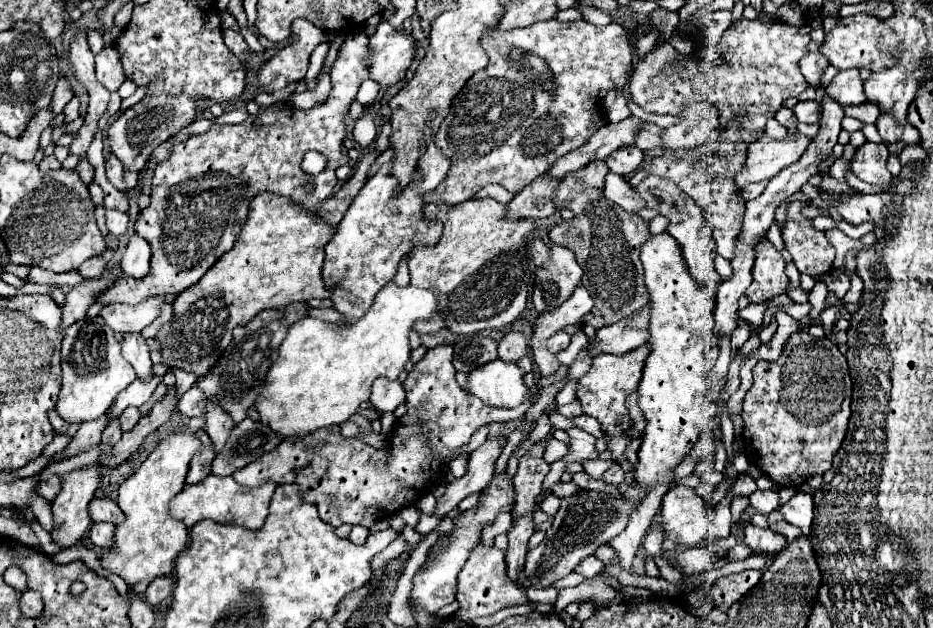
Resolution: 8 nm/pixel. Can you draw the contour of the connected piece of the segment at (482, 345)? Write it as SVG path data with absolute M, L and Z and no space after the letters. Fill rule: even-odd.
M464 336L454 344L454 368L456 372L470 374L470 370L484 366L498 358L496 354L496 342L492 338L476 338L476 336Z

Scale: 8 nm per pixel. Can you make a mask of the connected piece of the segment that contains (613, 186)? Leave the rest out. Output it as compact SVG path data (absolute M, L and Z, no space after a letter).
M608 172L606 174L606 186L604 186L604 196L622 206L626 212L634 212L634 210L642 210L642 198L638 198L638 194L634 194L634 188L628 184L628 180L624 176L618 176L618 174L612 174Z

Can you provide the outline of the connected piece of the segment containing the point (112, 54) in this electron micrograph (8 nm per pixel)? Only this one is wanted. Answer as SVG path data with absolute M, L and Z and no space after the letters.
M112 44L104 46L102 52L96 56L96 78L108 90L118 90L120 84L126 80L124 70L118 62L118 52Z

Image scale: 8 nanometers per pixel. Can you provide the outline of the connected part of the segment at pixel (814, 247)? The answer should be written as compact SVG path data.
M804 202L788 204L786 224L782 228L786 250L792 254L800 272L806 272L810 276L828 274L834 262L834 248L826 240L824 232L814 230L810 220L802 218L802 206Z

